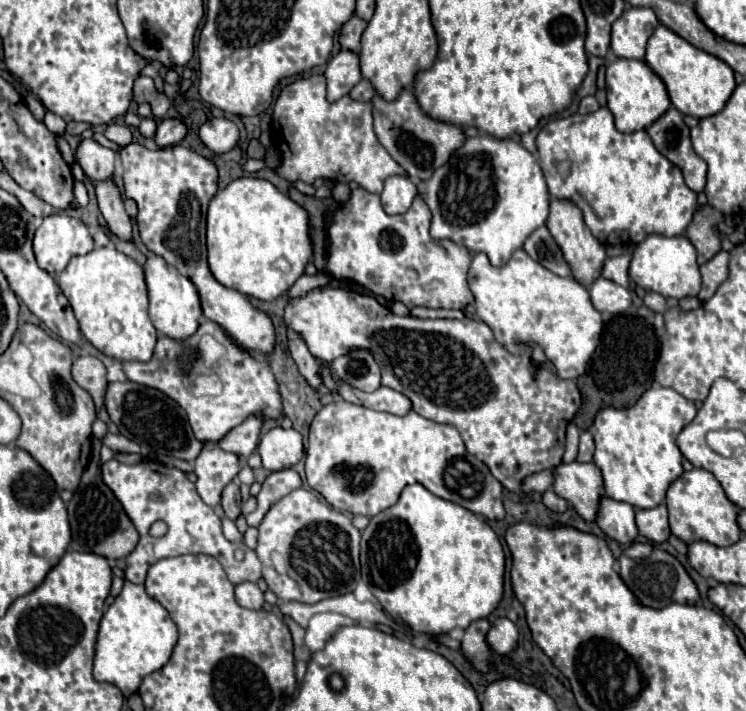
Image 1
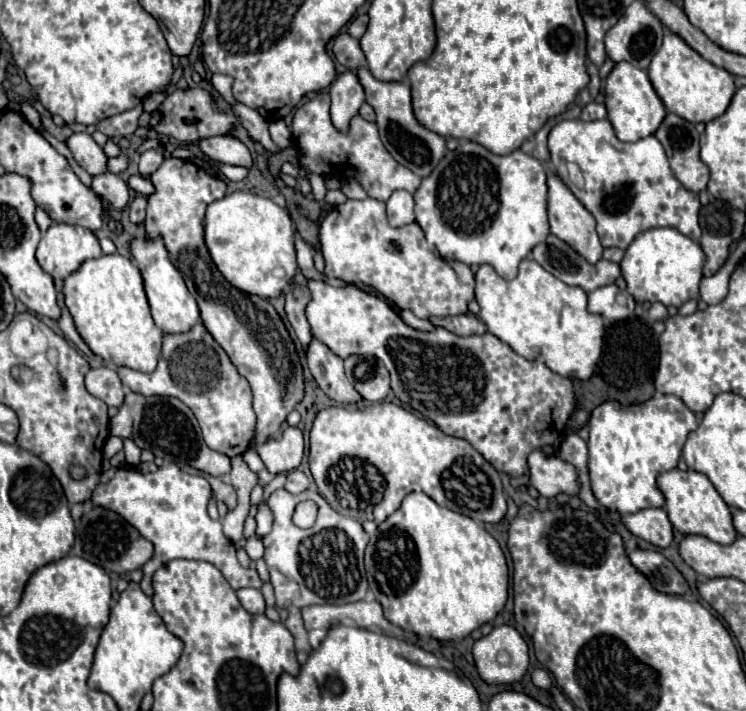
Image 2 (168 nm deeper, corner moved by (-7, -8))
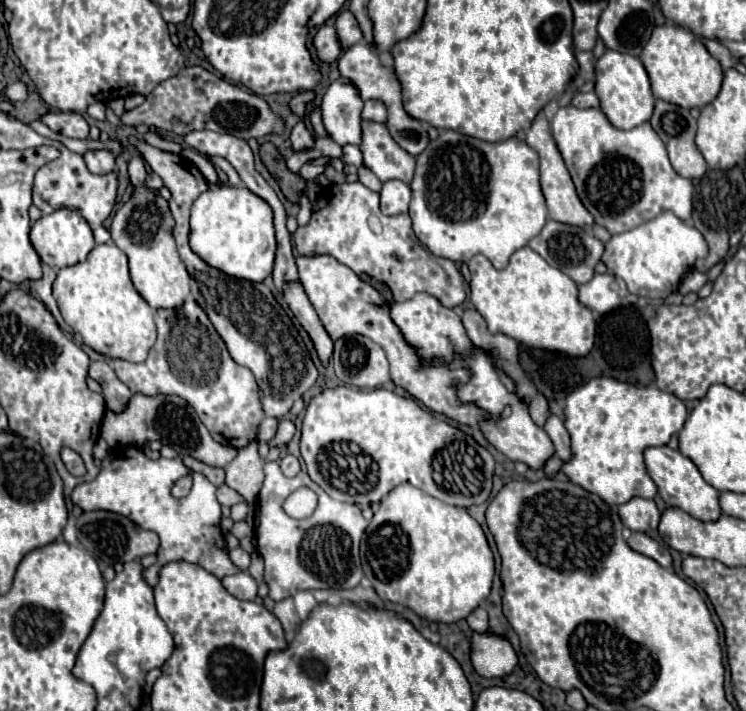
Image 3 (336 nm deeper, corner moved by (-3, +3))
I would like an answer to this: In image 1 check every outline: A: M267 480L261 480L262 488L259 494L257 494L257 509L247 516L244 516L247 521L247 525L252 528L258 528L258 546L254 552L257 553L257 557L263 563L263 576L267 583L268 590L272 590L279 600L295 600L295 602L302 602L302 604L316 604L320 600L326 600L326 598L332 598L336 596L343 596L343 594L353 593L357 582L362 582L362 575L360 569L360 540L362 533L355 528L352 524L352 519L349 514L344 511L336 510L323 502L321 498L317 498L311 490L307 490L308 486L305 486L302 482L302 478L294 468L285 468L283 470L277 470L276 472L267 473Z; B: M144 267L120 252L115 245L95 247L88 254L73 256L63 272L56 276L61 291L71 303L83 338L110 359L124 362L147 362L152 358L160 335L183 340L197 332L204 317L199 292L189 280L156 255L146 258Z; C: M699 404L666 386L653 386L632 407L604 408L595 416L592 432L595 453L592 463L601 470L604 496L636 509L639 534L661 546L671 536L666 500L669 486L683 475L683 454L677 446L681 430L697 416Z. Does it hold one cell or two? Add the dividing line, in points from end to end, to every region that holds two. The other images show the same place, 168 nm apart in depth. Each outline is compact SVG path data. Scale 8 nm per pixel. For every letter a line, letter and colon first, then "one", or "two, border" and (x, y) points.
A: two, border (304, 485), (281, 497), (266, 512), (258, 527)
B: two, border (144, 267), (143, 273), (148, 299), (147, 314), (159, 335)
C: two, border (663, 503), (659, 503), (654, 507), (636, 509)

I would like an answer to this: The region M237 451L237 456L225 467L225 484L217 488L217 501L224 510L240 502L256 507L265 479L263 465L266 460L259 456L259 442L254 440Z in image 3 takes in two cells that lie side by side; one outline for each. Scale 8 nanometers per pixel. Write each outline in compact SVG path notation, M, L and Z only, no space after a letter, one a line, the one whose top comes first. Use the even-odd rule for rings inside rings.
M257 440L237 451L237 456L225 467L225 484L240 493L245 502L254 508L265 479L263 465L266 460L259 456L259 442Z
M228 484L221 485L217 488L218 499L222 509L228 510L231 509L233 505L236 505L240 502L245 502L243 496L240 496L240 493L237 493L235 489L228 486Z

